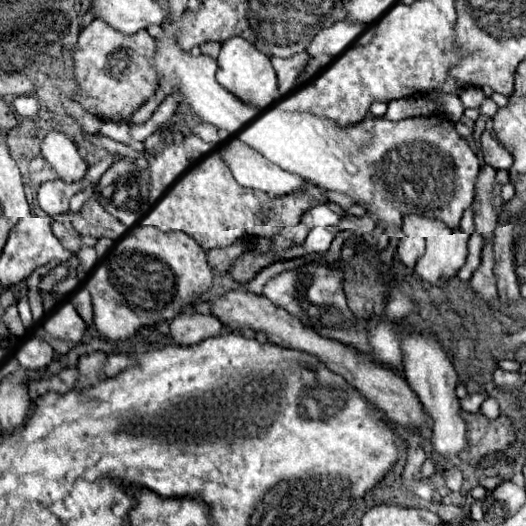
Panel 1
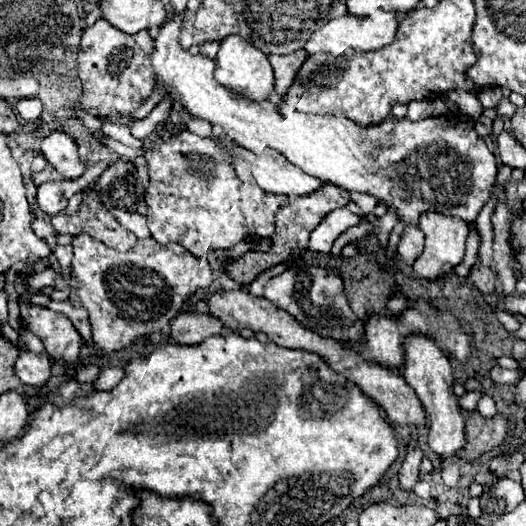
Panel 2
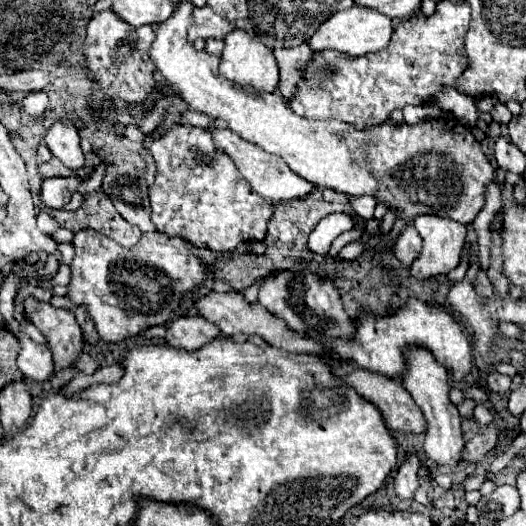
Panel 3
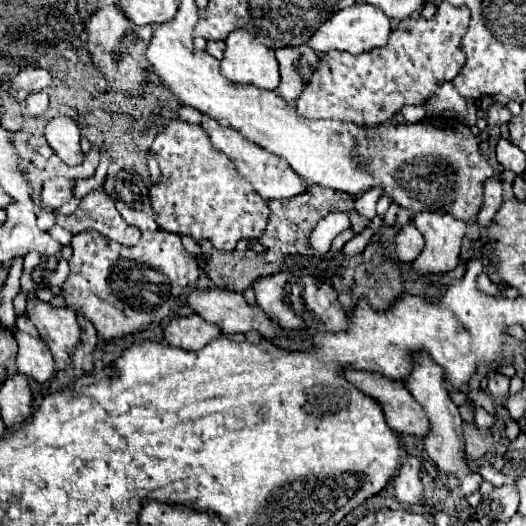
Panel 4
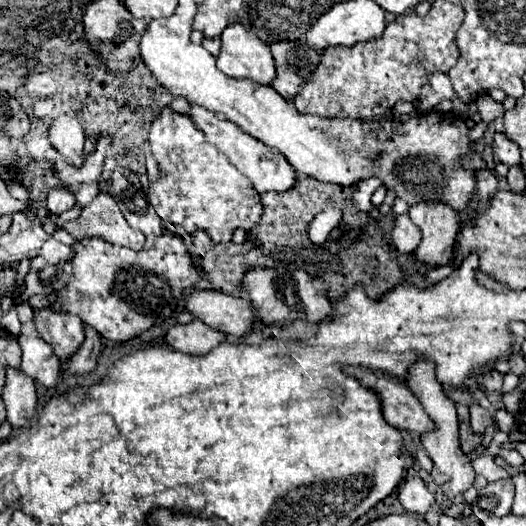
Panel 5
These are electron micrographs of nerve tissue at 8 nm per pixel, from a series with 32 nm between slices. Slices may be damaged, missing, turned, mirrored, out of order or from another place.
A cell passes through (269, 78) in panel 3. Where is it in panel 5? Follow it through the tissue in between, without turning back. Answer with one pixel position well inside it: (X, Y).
(242, 56)

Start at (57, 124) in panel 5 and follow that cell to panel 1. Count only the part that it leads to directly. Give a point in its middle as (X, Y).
(58, 149)

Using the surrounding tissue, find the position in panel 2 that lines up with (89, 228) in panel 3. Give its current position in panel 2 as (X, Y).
(85, 233)

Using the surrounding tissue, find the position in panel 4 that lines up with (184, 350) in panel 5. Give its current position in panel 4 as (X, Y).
(179, 345)

